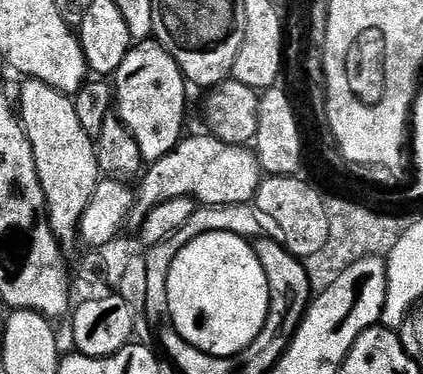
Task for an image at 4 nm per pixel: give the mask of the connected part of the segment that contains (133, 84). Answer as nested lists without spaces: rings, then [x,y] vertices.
[[[158,41],[132,44],[119,69],[113,74],[113,105],[124,125],[135,134],[144,158],[156,159],[179,144],[183,116],[187,113],[188,82],[179,65]]]

